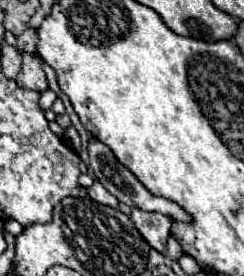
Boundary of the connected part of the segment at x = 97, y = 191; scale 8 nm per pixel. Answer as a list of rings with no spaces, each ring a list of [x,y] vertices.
[[[94,180],[94,184],[88,188],[88,196],[98,202],[98,204],[104,204],[104,206],[112,206],[112,208],[118,208],[118,200],[98,182]]]

